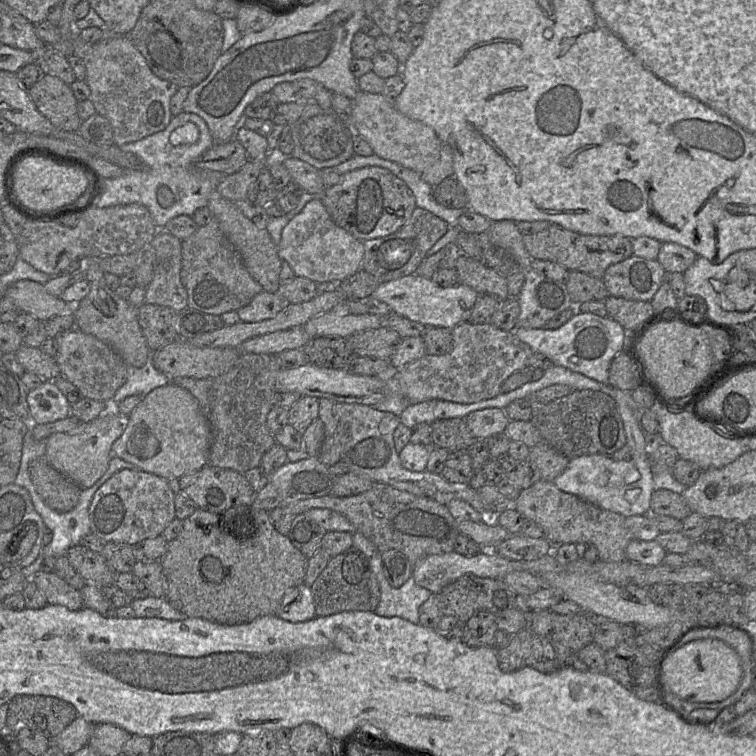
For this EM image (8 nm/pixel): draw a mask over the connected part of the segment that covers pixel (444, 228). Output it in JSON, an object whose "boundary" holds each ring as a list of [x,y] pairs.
{"boundary":[[[416,207],[409,220],[396,232],[368,241],[362,241],[364,256],[362,269],[375,276],[380,283],[416,274],[428,250],[446,234],[450,225],[442,218]]]}

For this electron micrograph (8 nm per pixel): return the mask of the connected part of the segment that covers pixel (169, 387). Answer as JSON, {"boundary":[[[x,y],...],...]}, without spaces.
{"boundary":[[[170,382],[147,393],[126,418],[122,435],[112,445],[112,455],[135,465],[140,470],[166,480],[179,479],[208,465],[212,443],[211,428],[198,400],[185,388]]]}

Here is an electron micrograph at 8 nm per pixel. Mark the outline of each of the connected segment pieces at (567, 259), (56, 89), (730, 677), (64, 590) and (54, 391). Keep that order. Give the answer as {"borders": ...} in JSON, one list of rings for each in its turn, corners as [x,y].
{"borders":[[[[557,224],[534,233],[523,235],[524,246],[532,259],[555,262],[568,271],[579,271],[602,278],[606,269],[633,255],[631,239],[623,235],[585,235],[565,229]]],[[[43,73],[28,89],[37,110],[52,125],[67,132],[78,132],[81,119],[77,113],[78,100],[70,86],[58,77]]],[[[714,639],[690,643],[667,656],[661,669],[663,687],[677,697],[695,703],[722,702],[734,694],[741,683],[737,655]]],[[[39,570],[32,576],[31,581],[45,596],[48,604],[62,605],[70,610],[79,610],[84,606],[80,591],[55,572]]],[[[54,381],[42,384],[27,393],[30,425],[48,424],[71,416],[71,404]]]]}

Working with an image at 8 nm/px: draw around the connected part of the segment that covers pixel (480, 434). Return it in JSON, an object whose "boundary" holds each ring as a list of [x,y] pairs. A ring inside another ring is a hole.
{"boundary":[[[500,408],[473,411],[464,420],[476,440],[486,440],[490,436],[503,433],[510,422],[504,409]]]}

